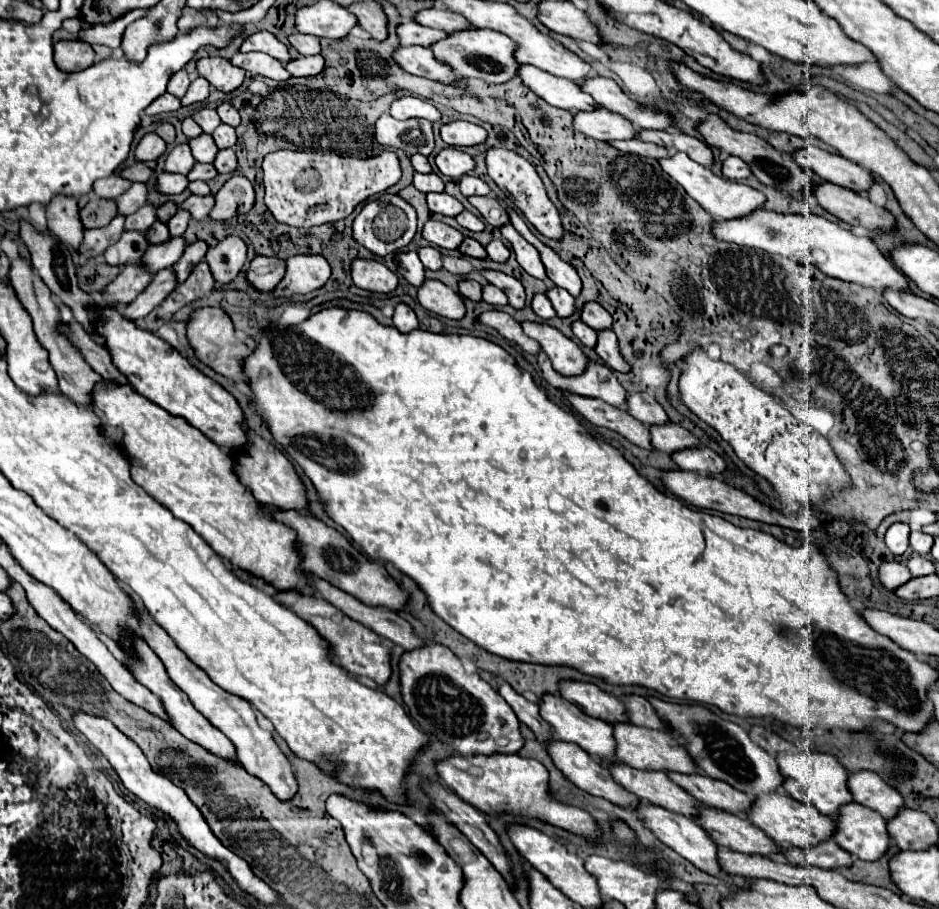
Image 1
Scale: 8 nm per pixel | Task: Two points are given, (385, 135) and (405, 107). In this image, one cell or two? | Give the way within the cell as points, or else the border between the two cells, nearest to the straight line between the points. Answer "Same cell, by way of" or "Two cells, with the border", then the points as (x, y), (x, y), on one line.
Two cells, with the border (389, 112), (389, 114), (392, 117), (394, 117), (394, 119), (399, 119), (402, 121), (407, 121), (410, 119), (423, 119), (431, 121), (433, 123)

